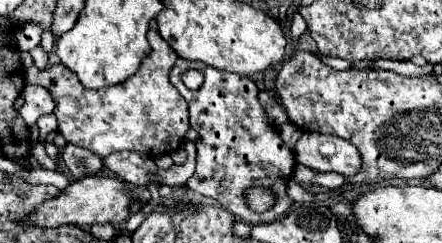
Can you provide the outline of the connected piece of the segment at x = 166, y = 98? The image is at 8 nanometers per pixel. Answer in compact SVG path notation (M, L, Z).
M149 31L149 43L153 47L153 55L131 79L117 83L115 87L91 91L79 83L77 75L69 71L69 67L63 67L61 63L43 71L29 67L25 77L27 83L39 83L51 93L59 133L65 139L79 139L79 145L85 149L101 149L103 159L117 151L139 151L149 157L159 157L163 153L171 155L183 145L185 133L191 129L187 123L187 101L167 79L169 69L175 65L179 55L175 55L175 51L155 31Z

